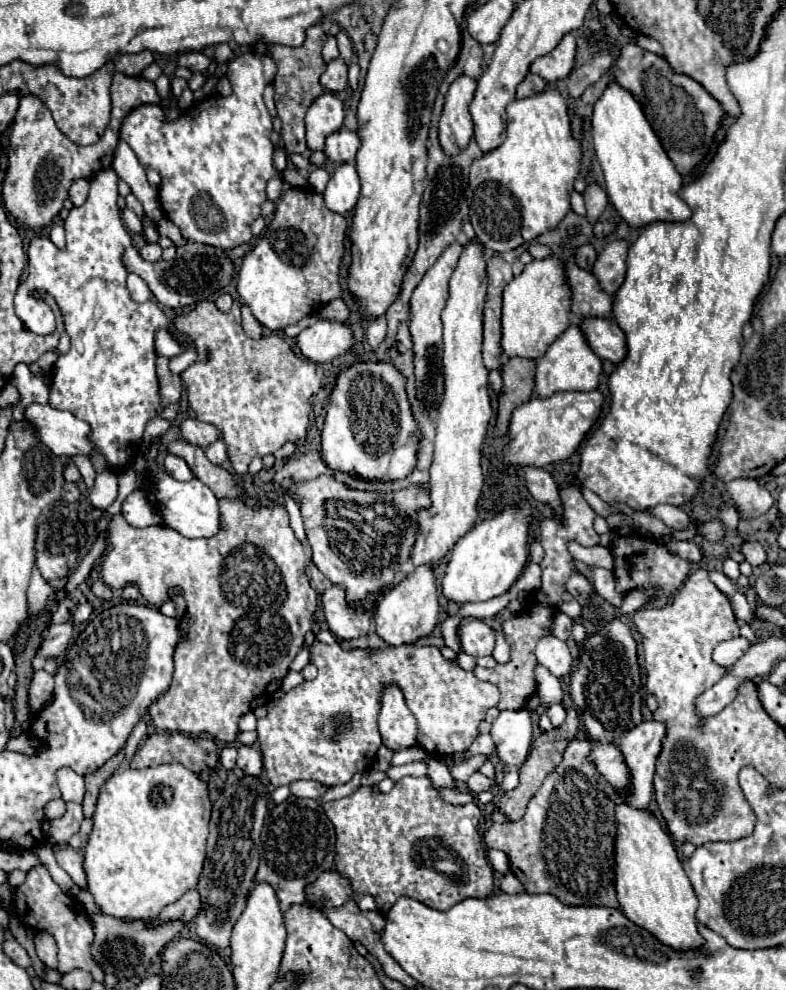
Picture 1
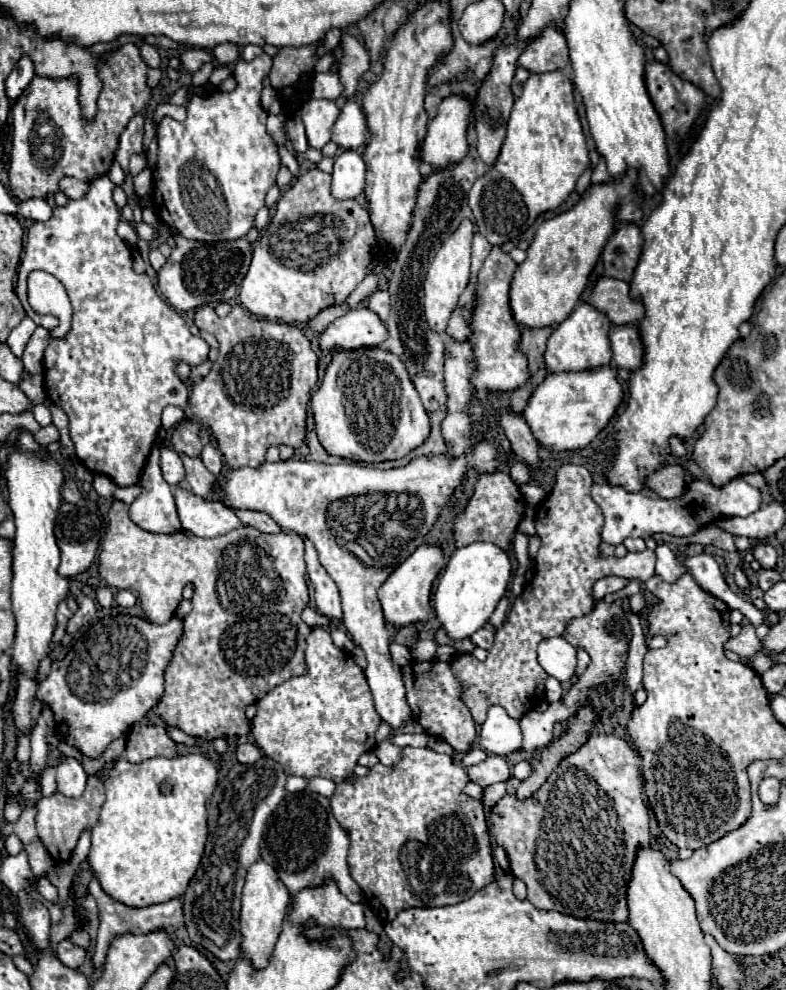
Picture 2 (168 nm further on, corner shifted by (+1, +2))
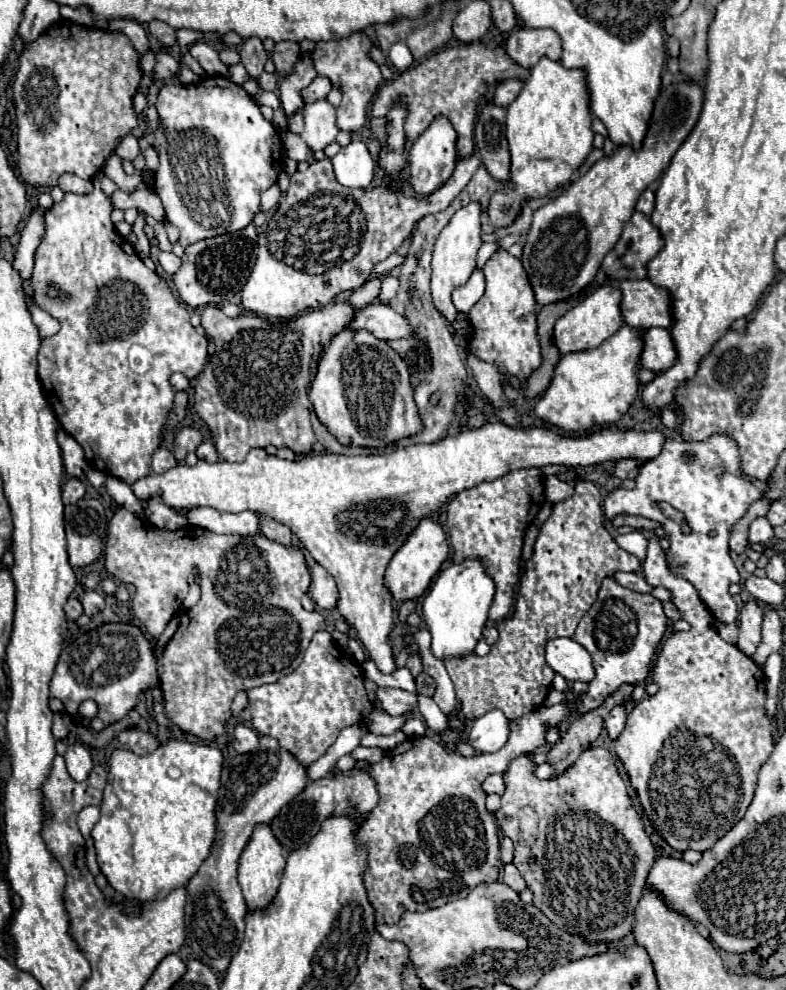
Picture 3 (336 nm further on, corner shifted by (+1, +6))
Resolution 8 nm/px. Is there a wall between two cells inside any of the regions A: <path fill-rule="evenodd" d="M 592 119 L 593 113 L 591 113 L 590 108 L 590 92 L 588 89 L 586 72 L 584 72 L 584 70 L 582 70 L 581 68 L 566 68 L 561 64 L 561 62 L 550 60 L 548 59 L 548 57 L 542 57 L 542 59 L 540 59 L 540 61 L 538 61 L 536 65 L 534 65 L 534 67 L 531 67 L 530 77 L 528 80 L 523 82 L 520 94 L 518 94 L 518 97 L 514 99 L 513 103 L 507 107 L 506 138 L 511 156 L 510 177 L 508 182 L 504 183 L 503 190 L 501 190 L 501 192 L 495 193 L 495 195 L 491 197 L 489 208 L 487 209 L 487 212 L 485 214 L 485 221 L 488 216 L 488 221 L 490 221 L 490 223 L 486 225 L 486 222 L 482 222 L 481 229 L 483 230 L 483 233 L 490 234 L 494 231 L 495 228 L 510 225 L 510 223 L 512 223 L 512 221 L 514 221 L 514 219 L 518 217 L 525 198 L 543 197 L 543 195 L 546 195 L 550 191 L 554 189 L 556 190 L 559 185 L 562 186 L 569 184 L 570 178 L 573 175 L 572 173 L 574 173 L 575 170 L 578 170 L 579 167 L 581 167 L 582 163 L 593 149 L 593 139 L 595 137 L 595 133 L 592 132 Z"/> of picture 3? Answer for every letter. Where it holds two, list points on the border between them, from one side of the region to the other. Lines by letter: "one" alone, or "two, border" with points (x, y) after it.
A: one

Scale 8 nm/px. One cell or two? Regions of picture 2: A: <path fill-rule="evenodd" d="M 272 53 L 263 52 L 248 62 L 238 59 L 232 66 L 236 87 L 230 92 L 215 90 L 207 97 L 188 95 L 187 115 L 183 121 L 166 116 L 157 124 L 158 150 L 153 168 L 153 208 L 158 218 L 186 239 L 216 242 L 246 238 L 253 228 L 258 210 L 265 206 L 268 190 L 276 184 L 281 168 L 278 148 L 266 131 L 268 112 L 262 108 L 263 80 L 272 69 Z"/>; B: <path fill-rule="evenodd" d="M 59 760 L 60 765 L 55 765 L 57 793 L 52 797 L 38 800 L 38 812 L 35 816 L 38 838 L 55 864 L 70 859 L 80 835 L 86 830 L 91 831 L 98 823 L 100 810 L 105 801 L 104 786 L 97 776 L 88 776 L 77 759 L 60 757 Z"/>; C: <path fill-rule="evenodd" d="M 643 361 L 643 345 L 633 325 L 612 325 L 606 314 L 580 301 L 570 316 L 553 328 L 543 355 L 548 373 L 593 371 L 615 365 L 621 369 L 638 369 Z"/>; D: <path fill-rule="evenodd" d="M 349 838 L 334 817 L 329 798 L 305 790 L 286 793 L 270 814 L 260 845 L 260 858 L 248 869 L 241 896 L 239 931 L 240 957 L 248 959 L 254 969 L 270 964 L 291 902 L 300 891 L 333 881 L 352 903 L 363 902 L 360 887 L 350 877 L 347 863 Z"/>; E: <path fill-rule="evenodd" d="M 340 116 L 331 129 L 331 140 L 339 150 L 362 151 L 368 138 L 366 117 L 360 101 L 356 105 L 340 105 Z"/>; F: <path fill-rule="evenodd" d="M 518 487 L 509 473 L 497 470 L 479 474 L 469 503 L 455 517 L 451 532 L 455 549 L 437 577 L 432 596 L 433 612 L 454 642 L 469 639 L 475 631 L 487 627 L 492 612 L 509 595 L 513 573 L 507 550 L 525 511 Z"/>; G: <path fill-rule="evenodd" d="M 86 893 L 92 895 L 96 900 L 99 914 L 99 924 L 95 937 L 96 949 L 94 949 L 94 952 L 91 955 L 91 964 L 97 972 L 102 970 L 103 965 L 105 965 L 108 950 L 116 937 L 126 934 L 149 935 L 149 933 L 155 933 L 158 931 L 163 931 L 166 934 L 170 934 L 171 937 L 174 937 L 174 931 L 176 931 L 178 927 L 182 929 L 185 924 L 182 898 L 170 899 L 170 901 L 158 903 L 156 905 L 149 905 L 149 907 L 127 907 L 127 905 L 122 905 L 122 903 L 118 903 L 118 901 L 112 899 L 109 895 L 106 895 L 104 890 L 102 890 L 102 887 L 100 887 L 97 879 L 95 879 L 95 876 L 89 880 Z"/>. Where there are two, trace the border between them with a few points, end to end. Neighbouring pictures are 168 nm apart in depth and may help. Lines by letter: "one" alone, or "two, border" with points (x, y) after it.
A: one
B: two, border (89, 776), (84, 790), (79, 796), (71, 798), (60, 792), (57, 793)
C: two, border (612, 325), (607, 336), (613, 364)
D: two, border (259, 860), (261, 859), (273, 867), (292, 900)
E: one
F: two, border (455, 547), (470, 542), (486, 540), (497, 543), (506, 551)
G: one

